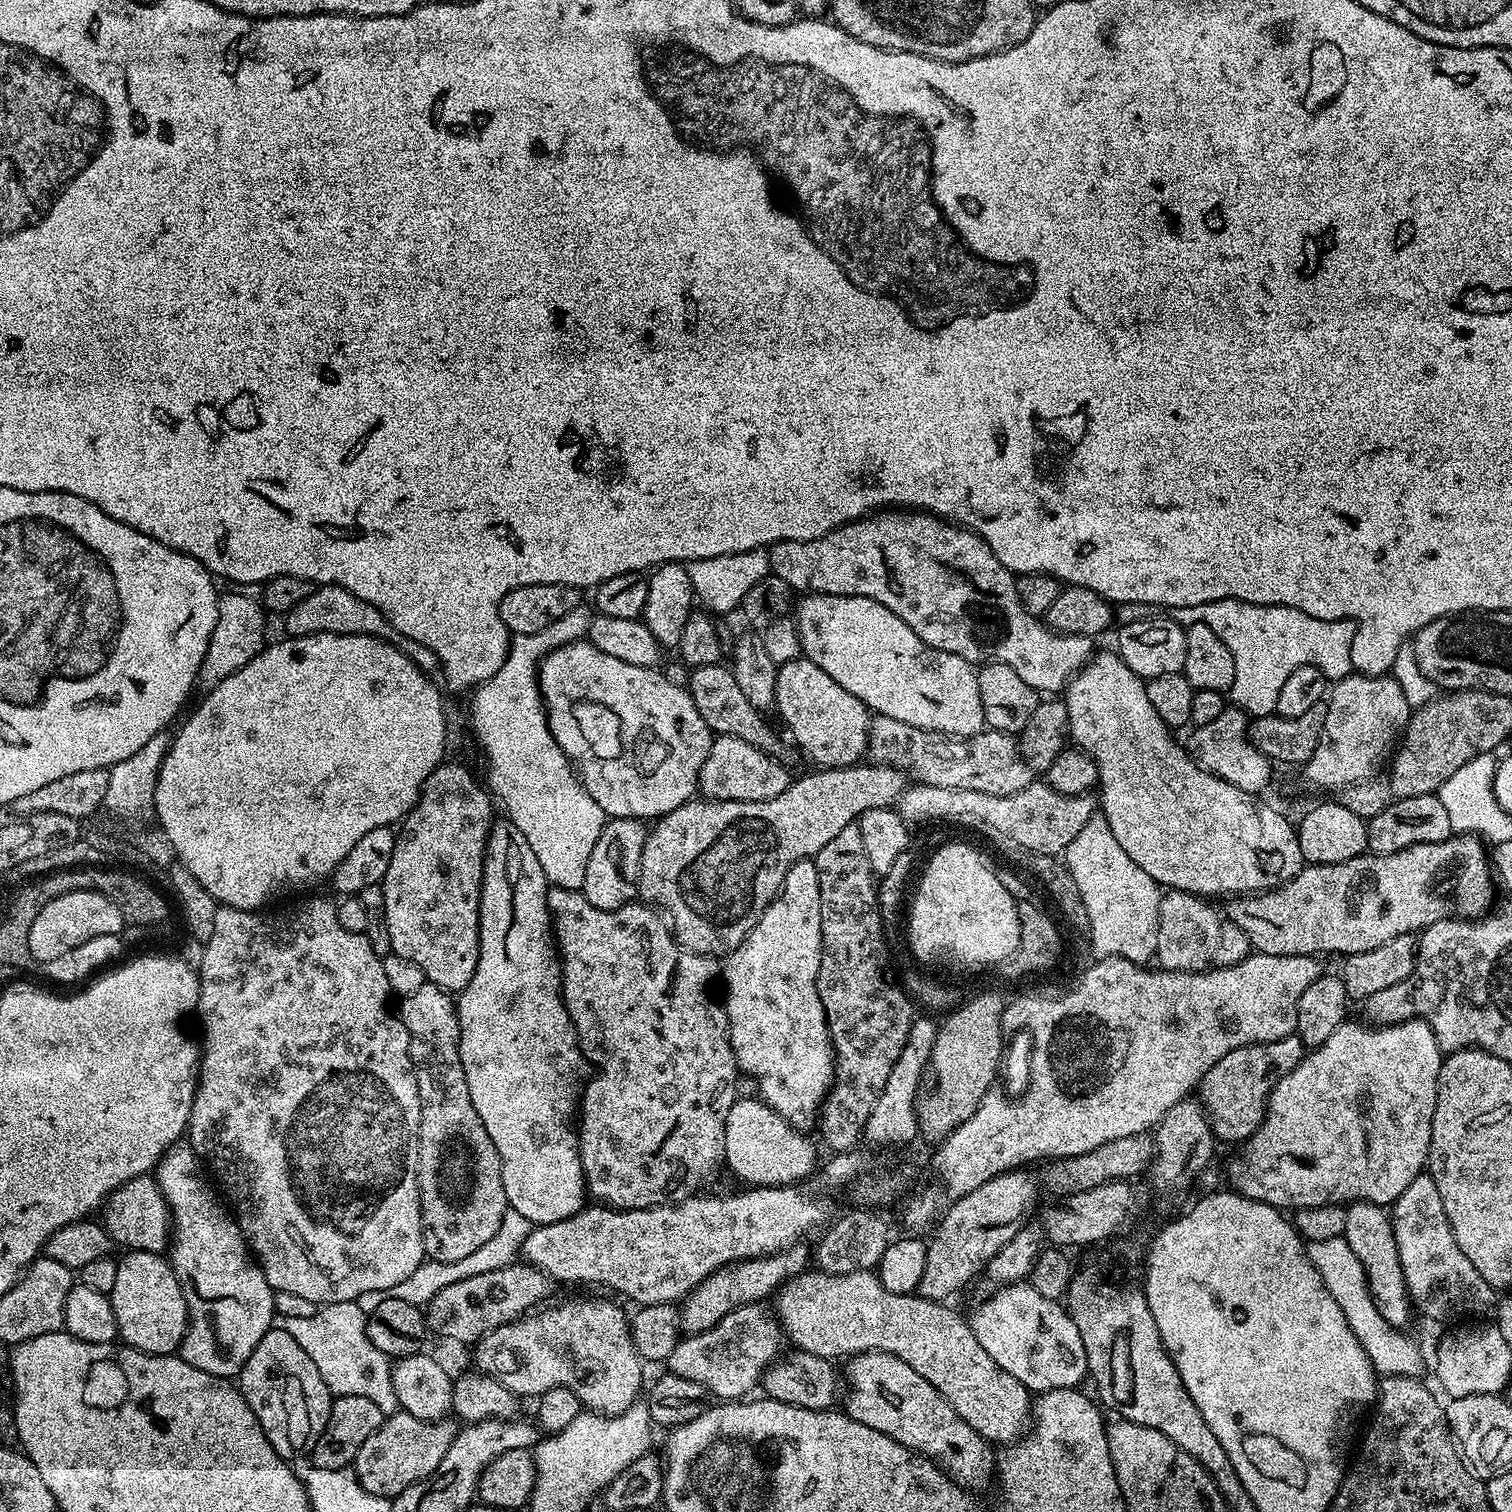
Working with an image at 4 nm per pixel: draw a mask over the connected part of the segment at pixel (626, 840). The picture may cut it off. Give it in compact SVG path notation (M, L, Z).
M631 816L612 818L605 823L598 842L594 842L594 850L590 850L590 862L586 862L582 891L590 906L598 906L598 910L618 910L637 899L642 850L648 833L645 821L633 820Z

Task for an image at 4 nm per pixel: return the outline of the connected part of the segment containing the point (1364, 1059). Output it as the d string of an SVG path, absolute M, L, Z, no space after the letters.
M1403 1020L1401 1024L1386 1024L1383 1026L1369 1026L1345 1022L1326 1038L1316 1048L1311 1049L1272 1088L1268 1096L1268 1112L1264 1116L1264 1123L1260 1129L1243 1145L1244 1153L1232 1160L1228 1168L1228 1180L1233 1189L1242 1196L1249 1196L1252 1200L1263 1200L1266 1204L1273 1204L1281 1210L1295 1210L1297 1208L1313 1208L1323 1204L1347 1205L1349 1202L1363 1202L1391 1206L1400 1197L1402 1190L1414 1182L1425 1171L1430 1150L1430 1130L1436 1109L1436 1095L1438 1094L1438 1074L1442 1063L1442 1053L1434 1030L1426 1020Z

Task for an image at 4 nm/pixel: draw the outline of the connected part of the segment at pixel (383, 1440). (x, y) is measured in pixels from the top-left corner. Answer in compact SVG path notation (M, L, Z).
M397 1410L385 1419L380 1428L362 1442L362 1450L358 1450L354 1461L354 1471L358 1482L370 1494L395 1498L401 1496L407 1488L417 1484L419 1480L425 1480L432 1471L446 1458L446 1450L450 1450L450 1442L454 1442L458 1428L451 1424L451 1419L431 1421L422 1418L414 1418L414 1414L403 1410Z

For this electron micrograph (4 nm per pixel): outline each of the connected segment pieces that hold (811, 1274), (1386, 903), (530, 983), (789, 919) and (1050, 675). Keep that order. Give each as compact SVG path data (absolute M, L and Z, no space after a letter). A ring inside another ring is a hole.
M809 1270L783 1285L775 1300L774 1311L783 1335L787 1343L789 1340L793 1344L793 1349L815 1356L820 1352L836 1352L841 1358L860 1356L864 1352L885 1352L897 1356L906 1362L906 1366L910 1366L910 1370L922 1374L922 1378L926 1378L926 1382L930 1382L930 1386L934 1386L934 1390L938 1390L938 1394L942 1394L942 1398L954 1406L954 1414L958 1414L958 1418L962 1418L970 1430L974 1430L989 1444L1007 1446L1025 1435L1034 1403L1028 1388L1022 1386L1014 1374L1006 1374L1006 1370L1002 1370L1002 1366L998 1366L998 1362L994 1362L994 1358L982 1350L967 1319L963 1315L960 1317L954 1309L947 1308L947 1303L927 1300L919 1294L890 1294L890 1290L882 1286L879 1275L872 1270L841 1276Z
M1453 834L1448 840L1442 842L1426 842L1418 846L1410 846L1406 850L1398 850L1389 856L1377 856L1375 854L1365 854L1355 856L1346 862L1337 864L1308 864L1300 869L1300 873L1292 880L1273 888L1267 892L1259 894L1249 894L1243 898L1232 898L1227 901L1227 919L1234 922L1234 926L1242 926L1242 931L1246 933L1246 938L1250 938L1253 949L1262 954L1274 954L1275 956L1315 956L1319 957L1320 952L1365 952L1374 950L1382 946L1382 942L1390 942L1390 938L1399 936L1411 936L1421 930L1430 927L1434 922L1449 918L1479 918L1493 907L1492 888L1494 892L1494 872L1490 867L1490 856L1484 852L1485 841L1476 834Z
M507 818L497 819L493 823L486 850L484 851L484 877L480 891L480 957L478 966L470 978L470 982L458 993L456 1000L456 1017L460 1023L460 1061L462 1070L466 1070L466 1086L470 1086L470 1102L474 1110L478 1110L478 1118L482 1118L482 1126L486 1126L486 1134L490 1134L490 1142L494 1142L494 1150L500 1155L502 1166L502 1186L506 1190L508 1206L518 1210L522 1218L526 1218L534 1226L543 1226L562 1222L574 1214L584 1211L586 1207L586 1189L584 1187L584 1171L580 1161L578 1147L578 1128L574 1121L578 1116L578 1105L586 1083L584 1071L590 1065L584 1058L580 1048L580 1039L576 1037L576 1027L564 1005L562 995L562 960L554 943L552 916L548 913L549 883L544 873L545 868L539 865L534 850L530 850L530 842L526 842L526 834L518 830Z
M809 858L790 866L780 895L760 915L748 937L722 960L722 1003L728 1015L728 1037L734 1050L736 1067L743 1075L745 1072L756 1079L760 1087L759 1099L801 1130L808 1130L811 1124L813 1127L817 1123L818 1109L824 1102L834 1075L827 1020L816 989L821 950L822 898L818 890L816 862Z
M881 510L871 516L864 517L863 520L850 520L847 524L843 524L841 528L834 529L830 534L826 534L822 538L783 540L771 545L767 549L767 554L771 575L782 578L782 582L789 584L797 593L815 594L817 596L861 596L862 598L870 598L874 602L886 606L886 610L898 614L898 618L902 618L902 622L906 622L906 626L910 626L910 630L914 630L914 634L918 634L918 638L922 638L922 642L927 648L937 648L943 652L958 654L958 658L967 660L973 666L981 664L1005 664L1010 666L1010 670L1015 670L1022 677L1022 682L1026 682L1026 686L1035 688L1037 693L1040 694L1059 693L1067 685L1068 681L1088 663L1094 652L1094 647L1092 648L1092 644L1094 644L1093 637L1062 636L1059 632L1053 632L1041 617L1033 616L1028 611L1024 601L1020 599L1017 577L1009 568L1002 566L1002 562L998 562L998 558L994 558L990 546L986 546L986 542L982 537L977 536L971 528L961 528L958 524L942 520L939 516L933 516L931 512L923 510Z

